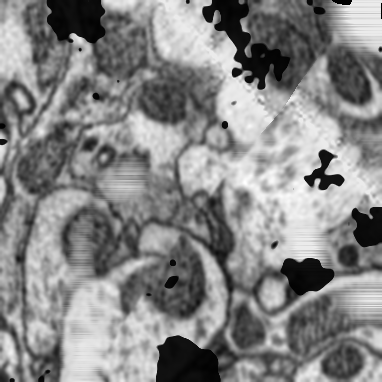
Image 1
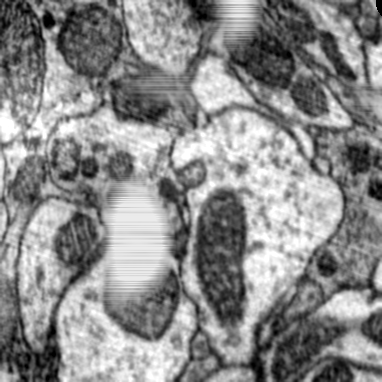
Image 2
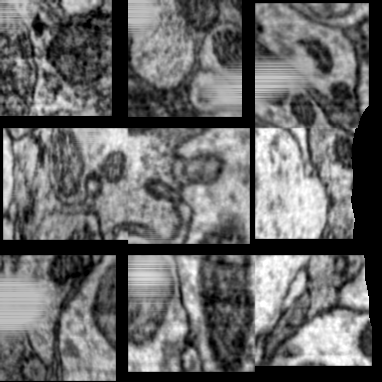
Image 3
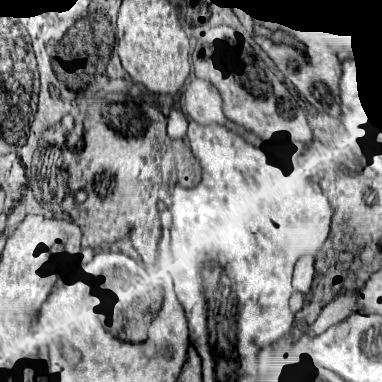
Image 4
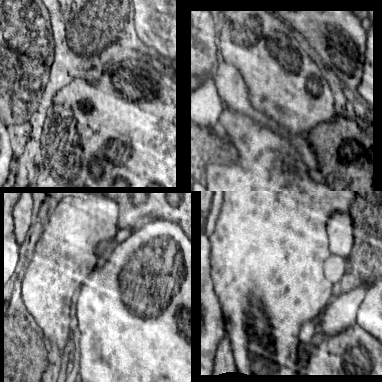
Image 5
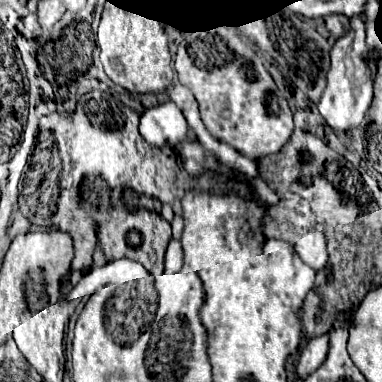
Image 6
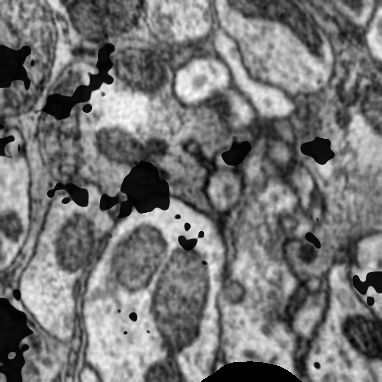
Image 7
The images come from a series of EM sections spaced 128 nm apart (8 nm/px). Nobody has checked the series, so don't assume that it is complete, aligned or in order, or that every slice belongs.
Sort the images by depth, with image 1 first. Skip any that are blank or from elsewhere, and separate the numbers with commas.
1, 2, 3, 4, 5, 6, 7

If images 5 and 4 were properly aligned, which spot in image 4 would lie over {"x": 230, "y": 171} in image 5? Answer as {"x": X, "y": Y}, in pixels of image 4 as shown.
{"x": 202, "y": 187}

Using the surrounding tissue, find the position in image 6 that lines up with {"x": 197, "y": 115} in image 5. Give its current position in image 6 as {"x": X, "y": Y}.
{"x": 156, "y": 133}

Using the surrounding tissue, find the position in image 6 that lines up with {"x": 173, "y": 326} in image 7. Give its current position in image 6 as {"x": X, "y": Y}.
{"x": 163, "y": 378}

